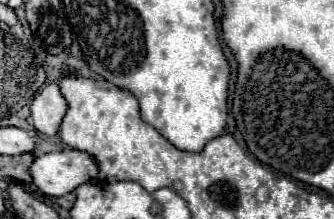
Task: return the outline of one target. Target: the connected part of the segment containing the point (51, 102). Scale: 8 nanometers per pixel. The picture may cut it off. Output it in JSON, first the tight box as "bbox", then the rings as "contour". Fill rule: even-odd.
{"bbox":[30,82,66,136],"contour":[[[56,82],[44,86],[32,100],[30,106],[32,124],[44,136],[54,136],[58,132],[64,114],[66,114],[66,100],[62,98]]]}

